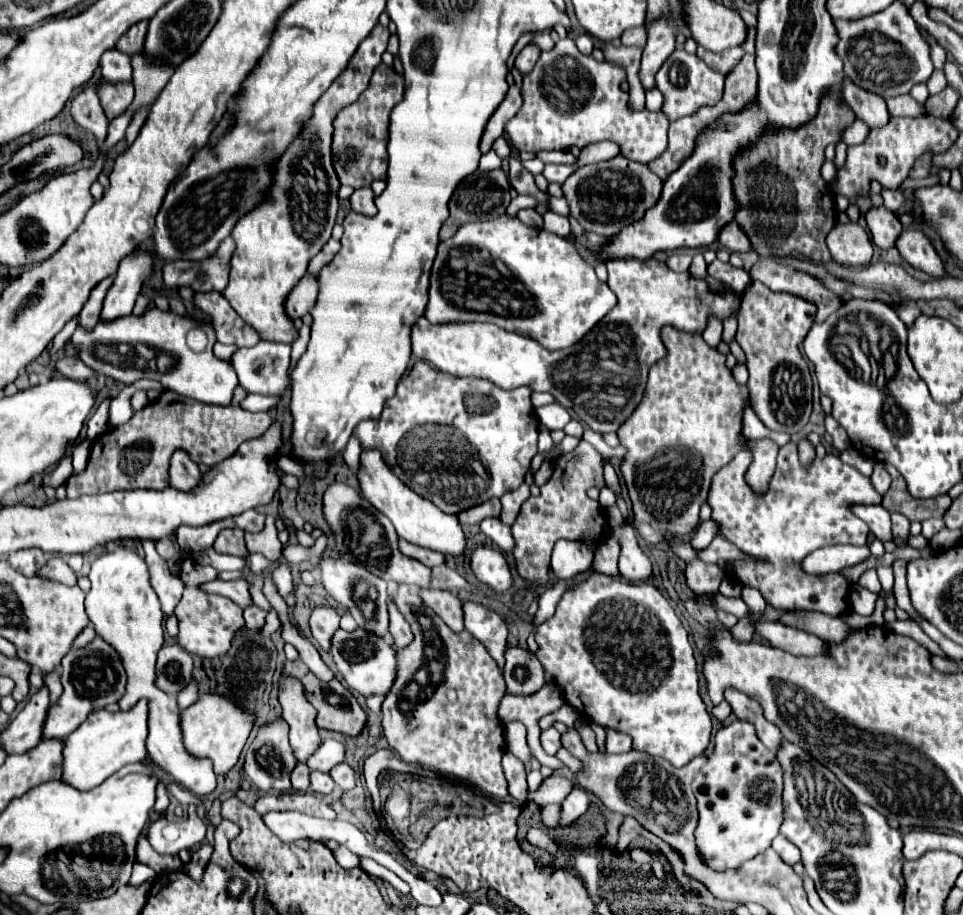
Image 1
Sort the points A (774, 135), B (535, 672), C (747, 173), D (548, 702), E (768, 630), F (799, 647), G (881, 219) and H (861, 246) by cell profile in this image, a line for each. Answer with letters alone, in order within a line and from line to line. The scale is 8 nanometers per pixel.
A C
B
D
E F
G
H

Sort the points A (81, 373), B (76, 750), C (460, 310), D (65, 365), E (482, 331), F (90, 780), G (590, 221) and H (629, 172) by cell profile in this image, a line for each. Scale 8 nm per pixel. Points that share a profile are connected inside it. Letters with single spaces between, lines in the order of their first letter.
A D
B F
C
E
G H

